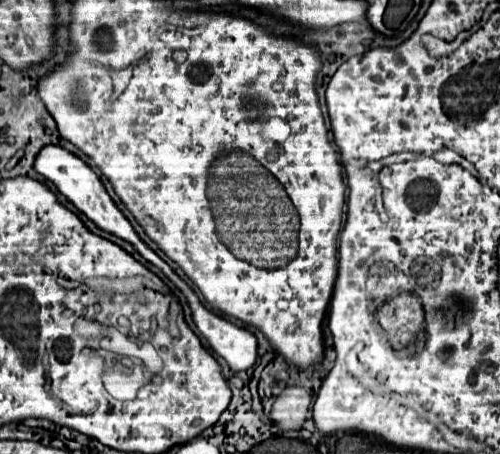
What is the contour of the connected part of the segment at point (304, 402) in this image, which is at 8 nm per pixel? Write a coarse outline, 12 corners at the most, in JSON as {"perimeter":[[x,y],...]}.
{"perimeter":[[286,387],[274,401],[270,421],[300,431],[310,419],[312,395]]}

